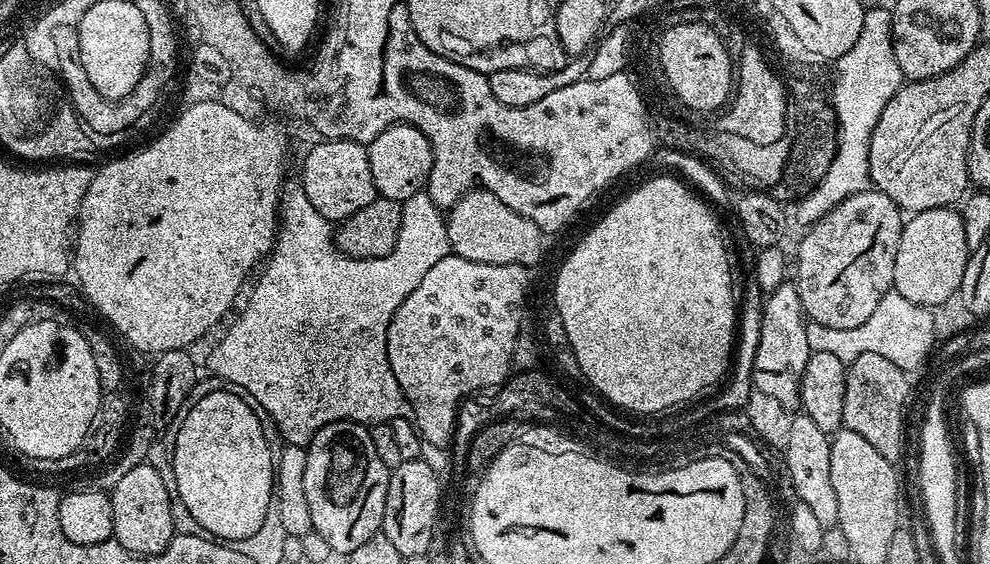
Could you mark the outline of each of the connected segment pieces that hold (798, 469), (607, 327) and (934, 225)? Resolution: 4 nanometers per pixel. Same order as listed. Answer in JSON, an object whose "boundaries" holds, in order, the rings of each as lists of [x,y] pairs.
{"boundaries":[[[[796,414],[791,417],[790,422],[790,432],[786,434],[786,438],[782,442],[782,448],[784,448],[784,464],[788,467],[788,476],[792,479],[792,488],[796,491],[794,494],[796,500],[801,500],[802,502],[806,503],[807,506],[810,506],[811,512],[814,513],[815,517],[818,518],[818,522],[825,526],[832,526],[836,524],[836,519],[838,518],[838,498],[834,495],[834,485],[830,483],[830,446],[832,445],[829,433],[824,432],[817,426],[814,421],[811,420],[810,417],[803,415],[803,414]]],[[[672,174],[664,175],[668,176],[656,176],[653,180],[638,185],[629,196],[622,197],[574,245],[571,249],[572,260],[568,260],[559,284],[554,286],[556,312],[560,315],[560,324],[564,327],[565,338],[568,339],[567,347],[573,350],[576,356],[580,356],[584,376],[592,376],[592,380],[596,380],[596,384],[600,384],[600,388],[604,388],[604,392],[612,396],[612,400],[628,404],[628,414],[638,412],[660,414],[664,412],[667,404],[684,406],[687,400],[694,399],[703,388],[716,383],[719,385],[729,371],[730,361],[734,356],[734,337],[738,332],[738,292],[737,289],[736,292],[732,289],[732,260],[728,257],[728,244],[724,241],[720,220],[715,216],[716,212],[683,179]]],[[[955,207],[935,208],[909,215],[898,242],[892,287],[902,298],[910,298],[910,302],[921,308],[933,309],[937,304],[946,302],[946,298],[959,293],[969,255],[962,215]]]]}

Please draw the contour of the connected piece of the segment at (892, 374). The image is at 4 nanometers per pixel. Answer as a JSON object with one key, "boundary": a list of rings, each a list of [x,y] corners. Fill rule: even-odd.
{"boundary":[[[858,354],[846,368],[846,394],[842,402],[843,427],[854,434],[862,434],[882,458],[899,461],[904,448],[904,415],[908,412],[909,373],[894,366],[882,354]]]}

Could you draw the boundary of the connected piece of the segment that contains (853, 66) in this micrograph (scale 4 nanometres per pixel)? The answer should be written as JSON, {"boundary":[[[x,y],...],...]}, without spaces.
{"boundary":[[[887,7],[865,11],[858,42],[854,42],[846,54],[835,60],[834,68],[836,81],[832,84],[830,99],[832,109],[836,111],[836,153],[834,162],[830,162],[830,170],[826,170],[826,178],[822,178],[822,182],[818,182],[815,190],[799,201],[795,209],[804,226],[815,224],[846,198],[869,191],[870,134],[874,126],[878,126],[878,118],[882,118],[886,102],[894,98],[902,83],[898,58],[894,58],[892,45],[892,13]]]}

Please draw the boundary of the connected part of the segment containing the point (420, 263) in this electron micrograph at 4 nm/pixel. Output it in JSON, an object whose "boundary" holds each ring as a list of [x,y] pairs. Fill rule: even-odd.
{"boundary":[[[285,179],[284,185],[280,187],[280,215],[276,230],[276,244],[259,269],[260,277],[258,277],[259,272],[255,277],[256,285],[253,286],[252,293],[249,294],[248,301],[245,302],[244,309],[240,312],[240,317],[229,326],[228,333],[213,346],[212,357],[209,358],[208,364],[212,367],[214,375],[221,376],[228,383],[225,385],[235,386],[269,421],[272,419],[276,423],[276,428],[280,431],[281,441],[284,444],[307,446],[314,438],[314,434],[318,434],[318,430],[322,430],[322,426],[333,424],[339,420],[352,420],[355,424],[371,426],[389,423],[394,418],[411,417],[412,408],[408,405],[408,399],[398,386],[398,378],[394,378],[394,370],[390,370],[390,358],[386,350],[386,334],[390,326],[390,318],[394,318],[394,310],[398,310],[398,306],[402,306],[402,302],[406,302],[406,294],[410,294],[410,290],[414,290],[414,286],[418,286],[418,282],[422,282],[422,278],[426,278],[426,274],[429,272],[430,266],[434,266],[434,262],[442,262],[442,258],[446,258],[450,254],[450,249],[448,247],[448,221],[445,213],[432,201],[428,191],[419,192],[402,201],[400,213],[402,222],[400,223],[398,242],[390,255],[373,260],[356,260],[353,256],[347,256],[341,248],[336,246],[333,225],[326,218],[322,218],[322,214],[318,214],[318,210],[314,210],[314,206],[310,206],[310,198],[306,198],[299,179]]]}

